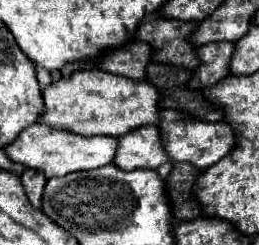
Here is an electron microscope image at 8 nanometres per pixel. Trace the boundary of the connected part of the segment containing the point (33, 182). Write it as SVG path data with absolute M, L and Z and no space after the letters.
M25 169L23 175L21 175L21 183L25 187L25 193L27 193L31 205L39 209L41 207L41 193L43 193L43 187L47 183L45 175L43 173L37 173L33 169Z

